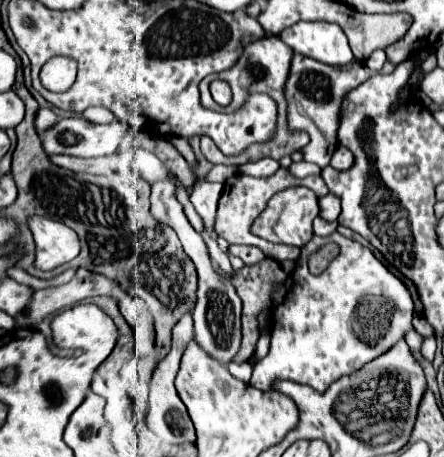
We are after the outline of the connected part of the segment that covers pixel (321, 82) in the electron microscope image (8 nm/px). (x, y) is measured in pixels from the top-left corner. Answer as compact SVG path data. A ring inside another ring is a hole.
M294 54L290 64L290 74L284 84L284 96L288 102L288 130L306 130L310 136L310 144L300 148L304 162L314 162L320 168L328 166L332 152L336 150L336 126L340 102L348 90L354 90L362 82L372 76L372 70L364 66L364 62L352 62L352 66L332 68L328 64L320 64L302 54Z

